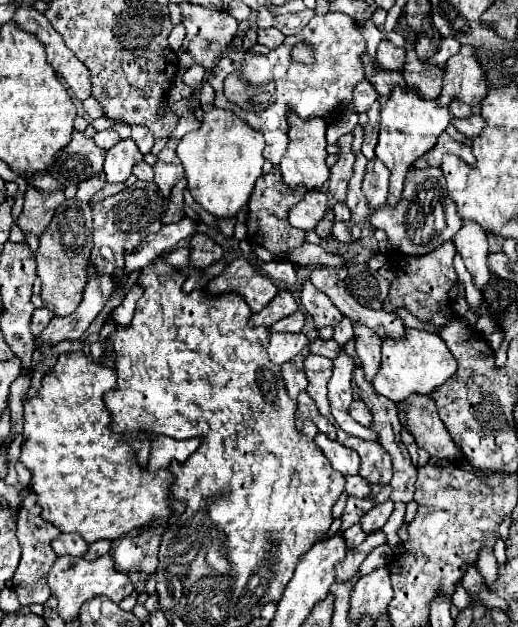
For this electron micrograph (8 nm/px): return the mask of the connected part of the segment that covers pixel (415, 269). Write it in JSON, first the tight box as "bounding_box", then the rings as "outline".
{"bounding_box":[385,241,457,319],"outline":[[[445,241],[437,251],[429,255],[421,255],[421,259],[409,259],[407,255],[397,255],[395,251],[389,255],[393,265],[397,267],[397,279],[391,283],[391,293],[385,299],[385,309],[393,311],[395,307],[407,307],[413,315],[420,319],[431,319],[436,310],[452,313],[448,295],[449,289],[457,283],[457,273],[453,269],[455,247],[453,241]]]}

